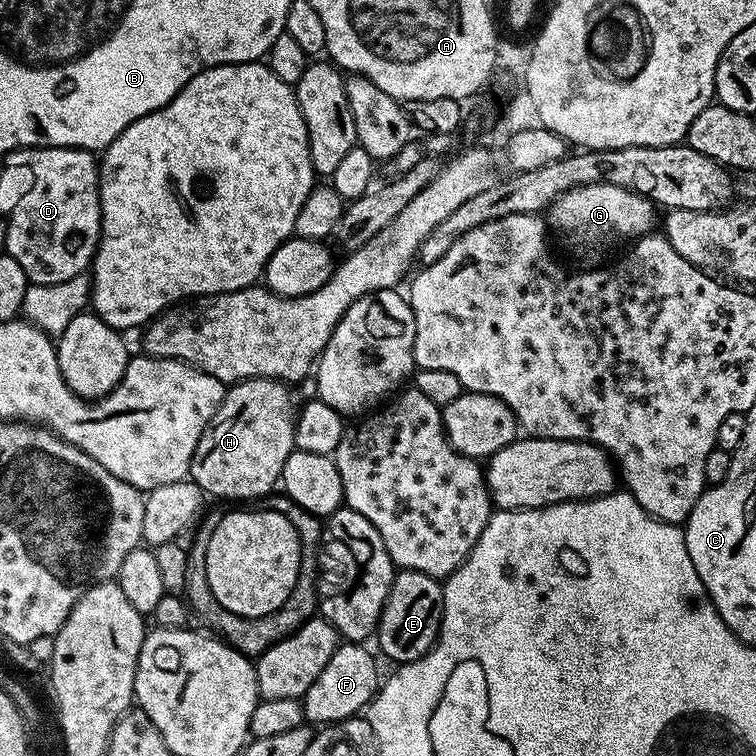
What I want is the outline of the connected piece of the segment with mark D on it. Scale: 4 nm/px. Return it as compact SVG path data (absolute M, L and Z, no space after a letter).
M22 148L18 152L9 152L3 157L2 164L30 166L36 172L34 187L7 217L8 233L3 245L7 255L22 266L34 284L66 282L66 278L85 275L100 241L100 166L97 157L84 148Z

